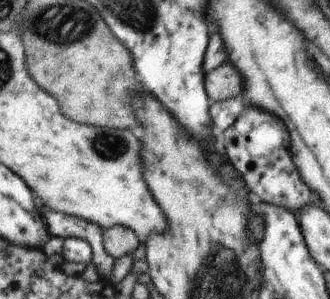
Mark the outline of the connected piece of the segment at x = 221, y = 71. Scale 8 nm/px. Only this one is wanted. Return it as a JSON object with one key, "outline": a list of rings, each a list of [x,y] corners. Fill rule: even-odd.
{"outline":[[[219,65],[205,73],[203,83],[207,87],[207,95],[211,95],[211,101],[221,101],[241,91],[241,79],[231,65]]]}

